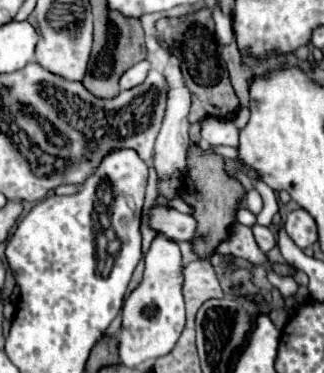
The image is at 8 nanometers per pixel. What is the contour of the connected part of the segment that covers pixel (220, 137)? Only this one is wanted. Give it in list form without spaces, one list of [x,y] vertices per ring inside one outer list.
[[[215,117],[205,119],[201,127],[201,137],[209,145],[239,147],[239,129],[231,121],[221,121]]]

